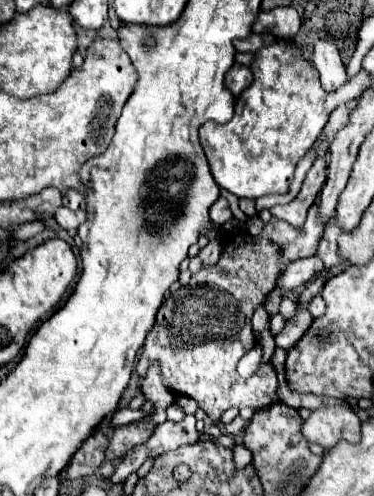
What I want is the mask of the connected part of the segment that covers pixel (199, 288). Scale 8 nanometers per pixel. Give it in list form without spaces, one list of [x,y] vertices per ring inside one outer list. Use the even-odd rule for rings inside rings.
[[[318,203],[308,211],[308,219],[300,229],[272,217],[258,237],[248,233],[226,237],[220,261],[194,273],[188,287],[180,287],[164,299],[156,323],[142,347],[136,365],[138,375],[146,377],[148,369],[158,363],[166,389],[176,395],[192,397],[212,419],[220,419],[230,407],[262,409],[276,403],[278,377],[272,365],[262,363],[248,379],[238,375],[236,365],[240,357],[256,345],[252,315],[274,289],[276,277],[290,261],[312,257],[316,253],[324,231],[322,223],[318,223],[316,207]],[[224,269],[228,275],[222,275]]]

